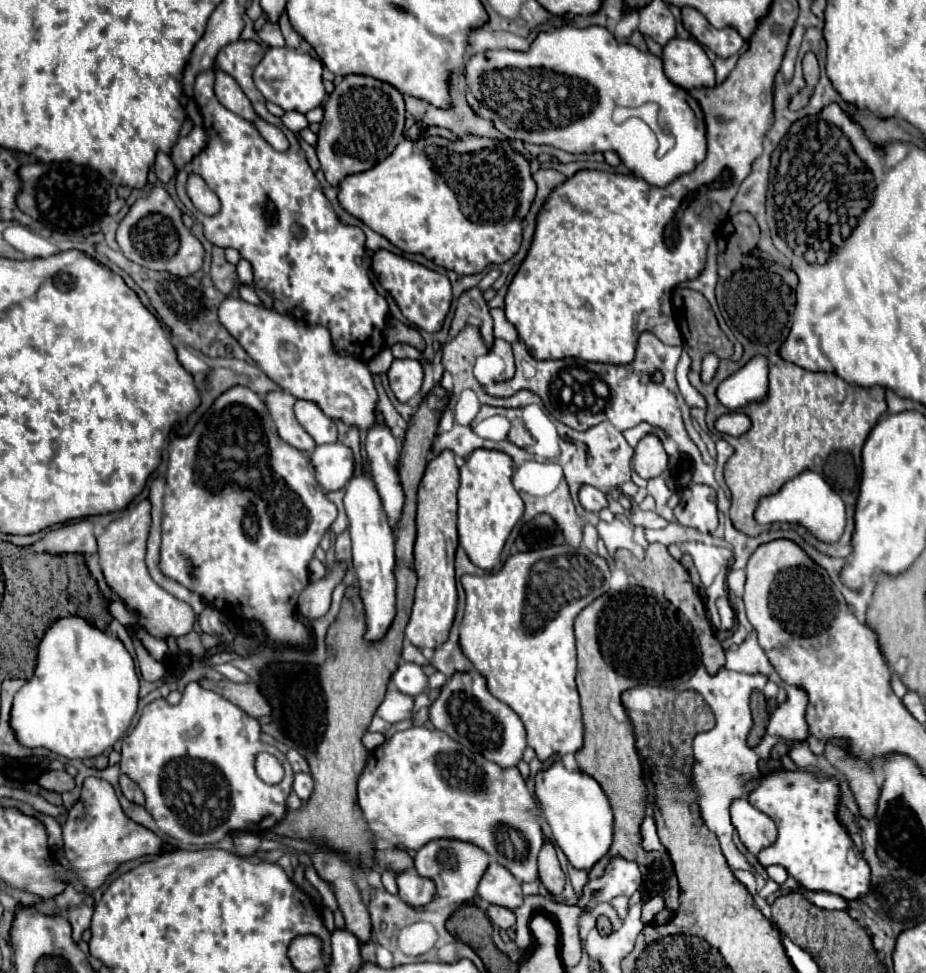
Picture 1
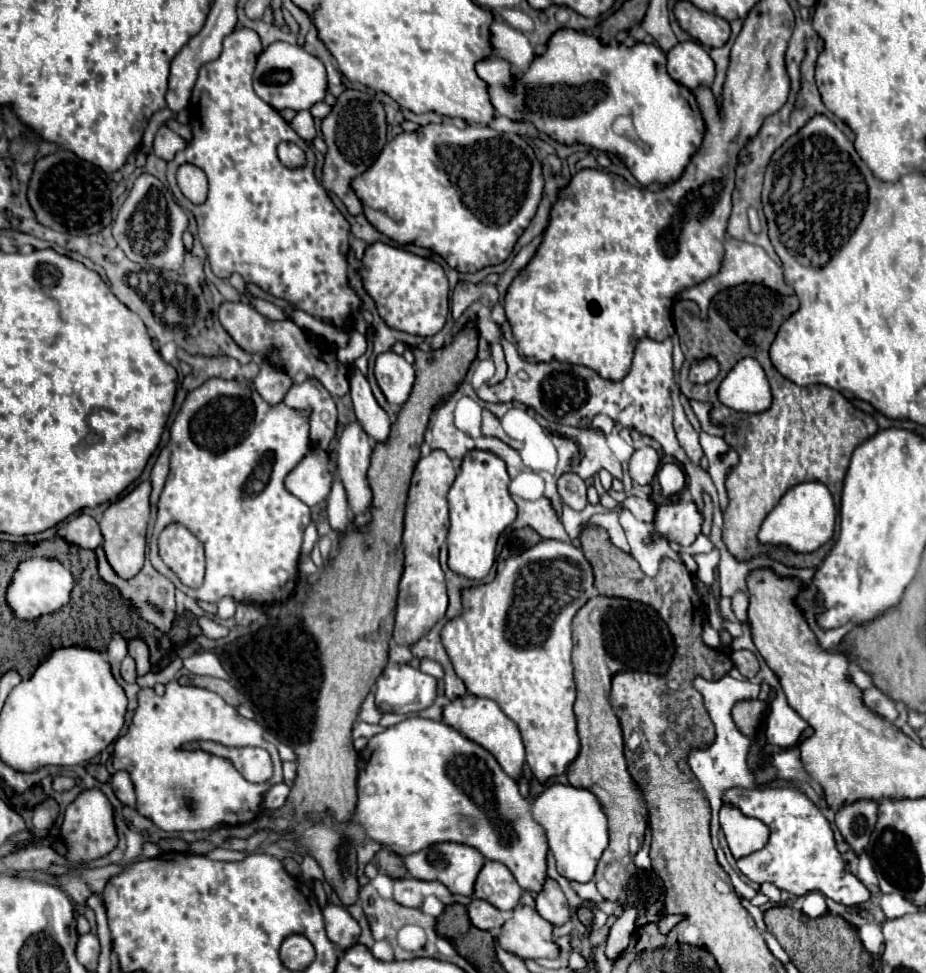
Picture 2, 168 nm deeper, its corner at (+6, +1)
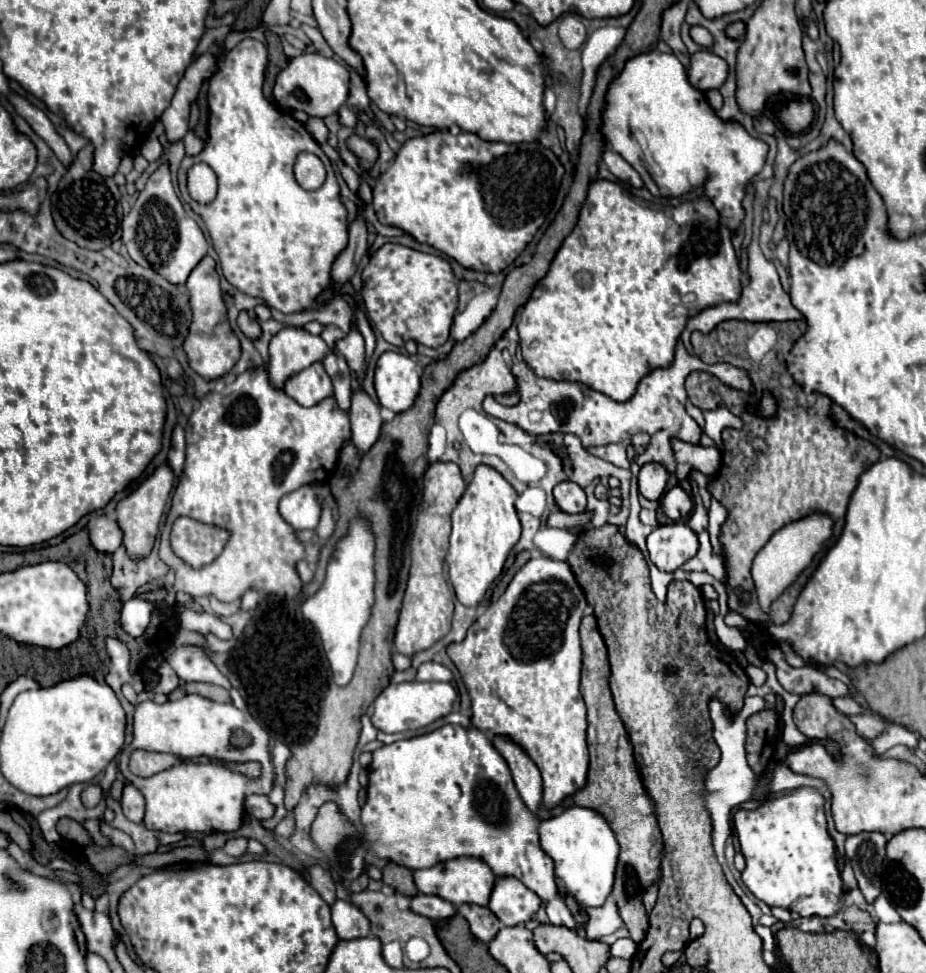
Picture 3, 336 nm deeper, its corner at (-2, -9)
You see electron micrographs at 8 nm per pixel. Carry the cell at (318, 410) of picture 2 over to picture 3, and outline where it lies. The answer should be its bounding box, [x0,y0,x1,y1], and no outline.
[284,362,334,406]

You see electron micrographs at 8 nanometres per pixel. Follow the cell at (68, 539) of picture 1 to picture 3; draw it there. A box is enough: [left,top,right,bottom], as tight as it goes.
[88,514,122,552]

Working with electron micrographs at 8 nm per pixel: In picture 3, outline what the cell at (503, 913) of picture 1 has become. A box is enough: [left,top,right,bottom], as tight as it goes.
[456,904,500,944]

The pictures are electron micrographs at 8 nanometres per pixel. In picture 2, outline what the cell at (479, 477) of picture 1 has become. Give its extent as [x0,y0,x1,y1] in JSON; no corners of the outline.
[448,450,516,580]

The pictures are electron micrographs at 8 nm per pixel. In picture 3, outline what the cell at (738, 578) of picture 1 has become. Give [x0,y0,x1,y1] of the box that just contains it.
[768,644,848,698]

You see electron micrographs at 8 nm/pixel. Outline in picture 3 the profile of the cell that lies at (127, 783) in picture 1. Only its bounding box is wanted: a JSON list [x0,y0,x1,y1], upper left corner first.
[120,784,144,822]

